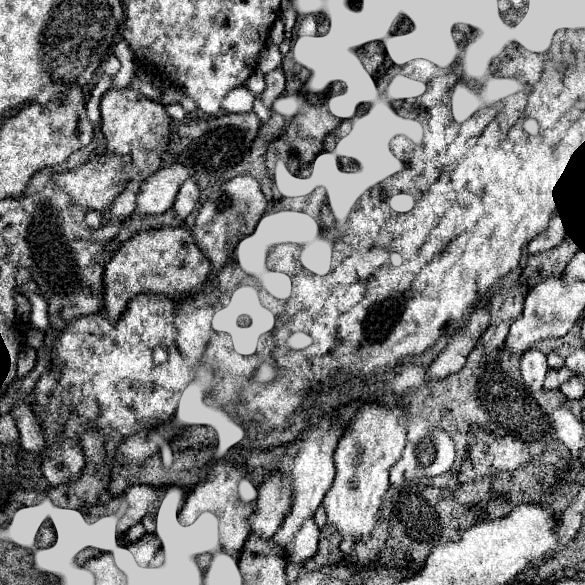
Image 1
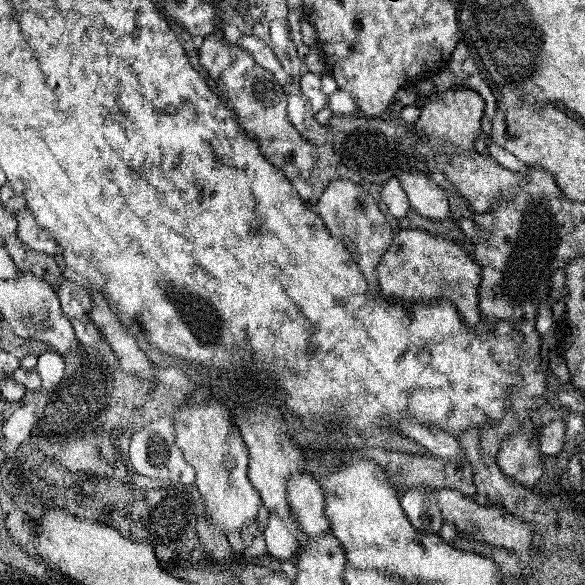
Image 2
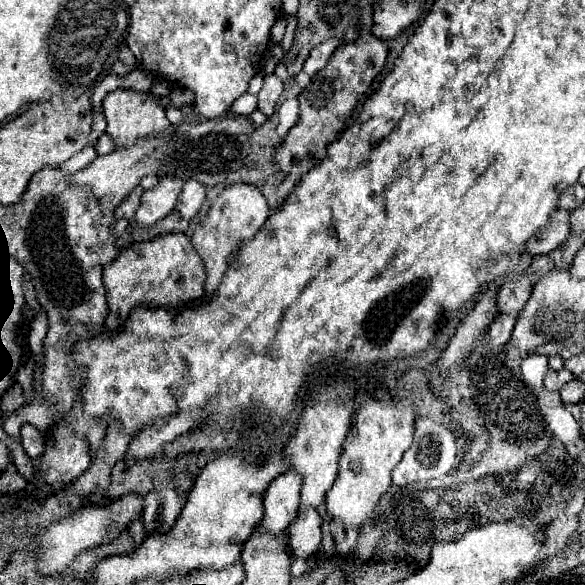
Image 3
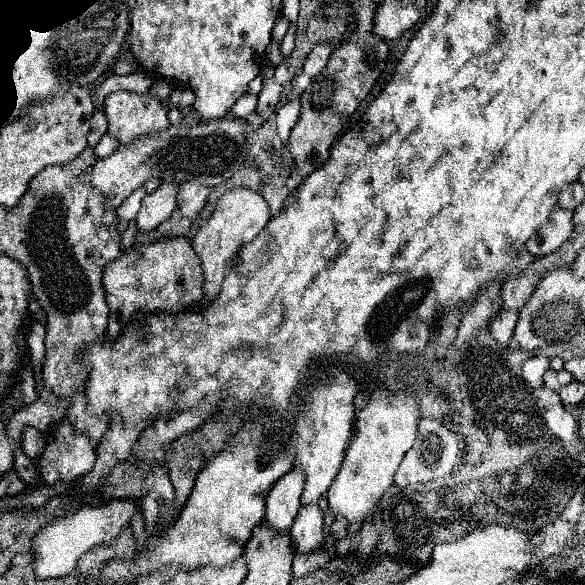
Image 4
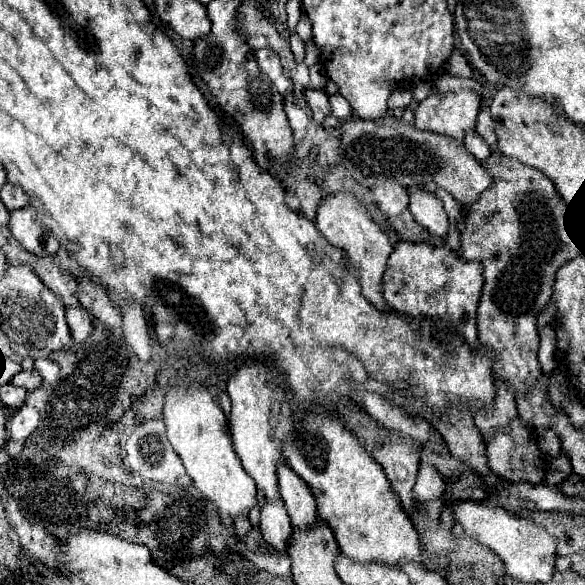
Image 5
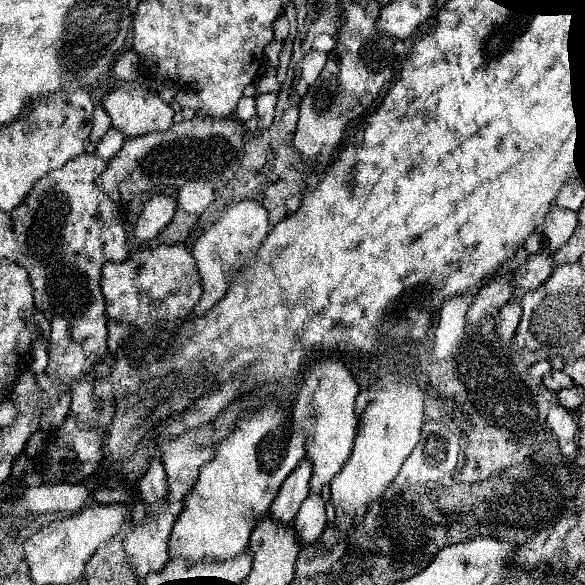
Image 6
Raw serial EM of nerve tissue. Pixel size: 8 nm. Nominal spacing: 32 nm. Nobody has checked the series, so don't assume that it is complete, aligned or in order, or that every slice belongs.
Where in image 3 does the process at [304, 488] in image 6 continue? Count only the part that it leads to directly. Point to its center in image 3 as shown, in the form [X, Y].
[281, 504]

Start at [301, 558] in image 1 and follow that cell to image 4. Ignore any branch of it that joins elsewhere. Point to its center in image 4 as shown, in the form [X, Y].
[307, 534]

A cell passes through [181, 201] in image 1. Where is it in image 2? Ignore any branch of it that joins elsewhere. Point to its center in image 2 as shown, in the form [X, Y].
[395, 200]

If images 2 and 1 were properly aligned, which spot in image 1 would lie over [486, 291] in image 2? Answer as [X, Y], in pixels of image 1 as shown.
[98, 291]

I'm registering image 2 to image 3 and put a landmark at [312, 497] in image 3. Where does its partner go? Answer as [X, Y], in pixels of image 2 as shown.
[272, 497]

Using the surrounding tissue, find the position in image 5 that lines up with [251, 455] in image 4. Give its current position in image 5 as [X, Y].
[333, 455]

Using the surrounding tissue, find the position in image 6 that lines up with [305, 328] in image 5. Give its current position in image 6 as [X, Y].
[279, 328]

